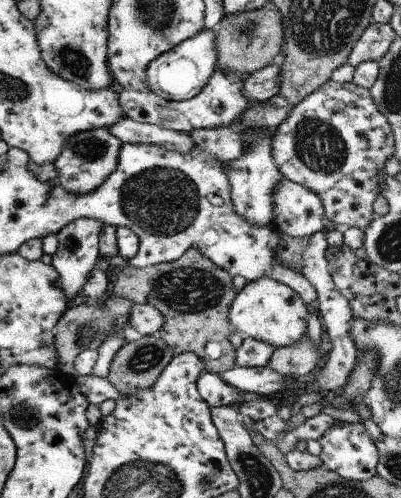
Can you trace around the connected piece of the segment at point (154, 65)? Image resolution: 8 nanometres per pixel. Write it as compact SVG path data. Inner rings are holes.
M205 28L175 48L160 54L148 64L145 73L147 90L166 101L186 101L197 96L210 81L217 66L215 32Z

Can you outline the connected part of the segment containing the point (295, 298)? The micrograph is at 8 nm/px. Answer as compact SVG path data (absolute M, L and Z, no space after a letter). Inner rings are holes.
M268 276L249 282L236 294L229 313L230 324L243 337L268 342L274 350L292 346L306 336L308 311L305 303L292 288Z

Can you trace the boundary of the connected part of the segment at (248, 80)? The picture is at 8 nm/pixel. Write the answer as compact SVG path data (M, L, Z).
M275 62L252 75L245 76L243 93L248 100L265 102L279 94L281 81L281 68L279 62Z

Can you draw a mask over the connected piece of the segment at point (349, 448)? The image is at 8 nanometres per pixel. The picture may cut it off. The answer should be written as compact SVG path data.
M338 422L336 426L330 426L326 434L320 438L321 454L323 467L327 470L340 474L345 480L356 480L365 482L377 474L379 462L378 448L374 440L366 432L363 422Z

